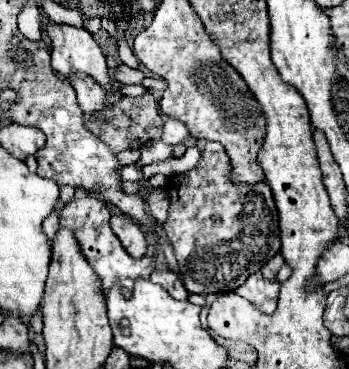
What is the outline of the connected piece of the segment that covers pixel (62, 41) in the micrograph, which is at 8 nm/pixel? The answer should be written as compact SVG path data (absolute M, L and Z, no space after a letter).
M46 24L46 32L52 40L52 70L56 76L62 76L66 80L72 78L72 74L88 74L94 78L106 92L112 90L112 78L108 74L106 66L106 56L98 48L98 44L92 40L92 34L84 28L74 28L66 24Z

